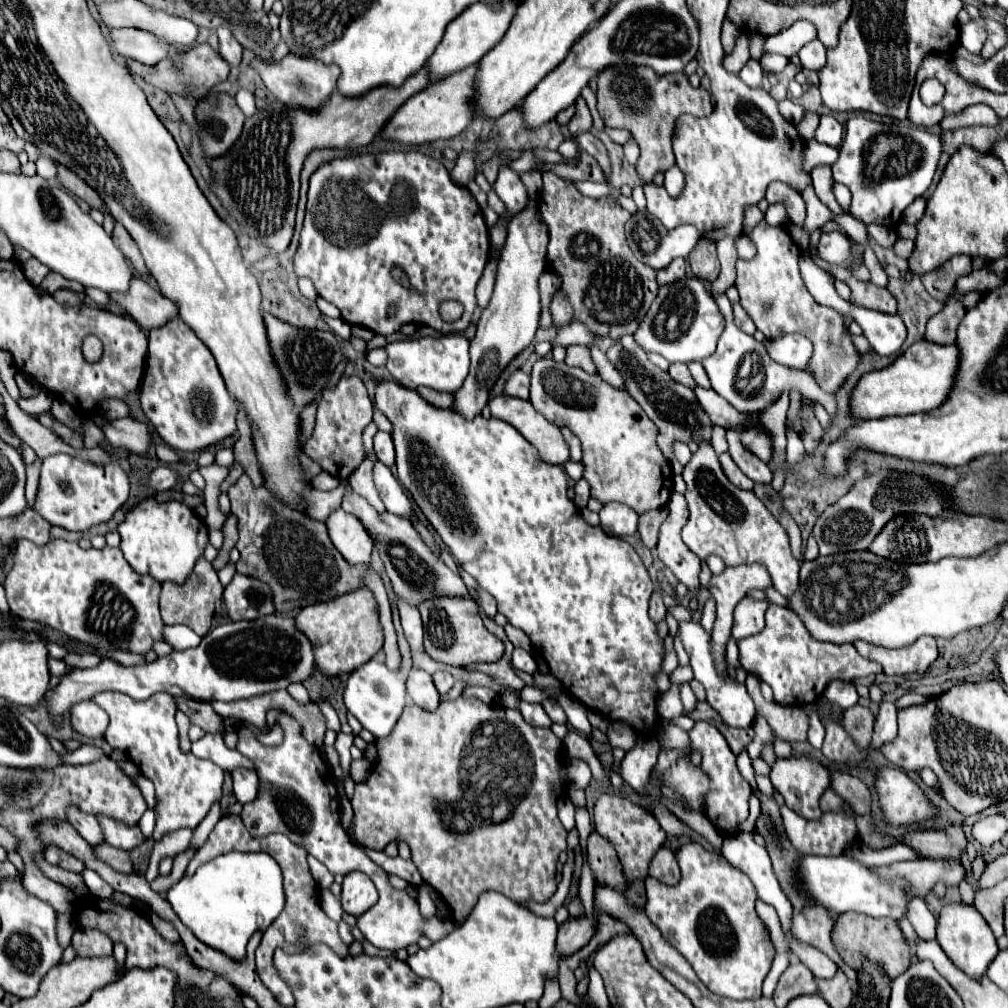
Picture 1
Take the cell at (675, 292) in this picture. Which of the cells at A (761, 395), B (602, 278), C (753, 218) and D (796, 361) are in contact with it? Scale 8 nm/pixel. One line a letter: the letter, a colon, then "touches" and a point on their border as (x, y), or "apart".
A: touches (722, 330)
B: touches (647, 311)
C: apart
D: apart

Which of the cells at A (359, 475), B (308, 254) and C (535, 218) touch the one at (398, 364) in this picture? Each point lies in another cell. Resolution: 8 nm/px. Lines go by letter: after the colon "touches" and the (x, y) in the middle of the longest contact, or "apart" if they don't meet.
A: apart
B: touches (451, 333)
C: touches (469, 367)

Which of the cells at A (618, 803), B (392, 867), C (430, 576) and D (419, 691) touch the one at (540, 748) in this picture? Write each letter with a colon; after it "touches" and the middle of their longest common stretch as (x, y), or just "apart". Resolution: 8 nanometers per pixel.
A: apart
B: touches (418, 870)
C: apart
D: touches (422, 708)

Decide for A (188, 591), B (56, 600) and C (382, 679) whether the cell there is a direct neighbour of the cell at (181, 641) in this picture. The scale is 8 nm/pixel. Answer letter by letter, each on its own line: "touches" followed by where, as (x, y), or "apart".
A: touches (187, 626)
B: touches (162, 632)
C: apart

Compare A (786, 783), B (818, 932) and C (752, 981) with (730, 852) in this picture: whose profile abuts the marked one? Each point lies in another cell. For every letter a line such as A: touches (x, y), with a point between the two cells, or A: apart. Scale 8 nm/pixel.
A: apart
B: touches (791, 925)
C: touches (743, 872)

